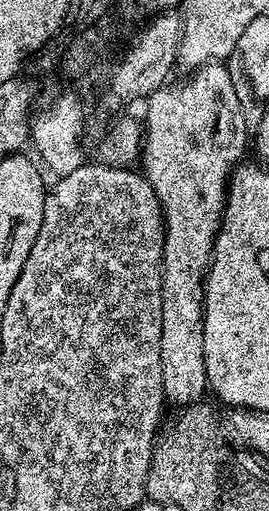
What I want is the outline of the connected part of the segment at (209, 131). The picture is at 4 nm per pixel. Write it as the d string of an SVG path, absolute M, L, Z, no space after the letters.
M214 63L211 65L202 65L200 69L192 70L188 74L186 81L174 80L172 83L166 83L154 93L149 94L145 105L145 117L143 116L143 144L141 147L141 156L139 158L140 168L143 170L143 176L149 180L149 183L155 195L161 204L161 214L165 217L165 242L163 243L163 259L161 260L161 306L163 307L163 335L159 343L161 352L161 362L163 363L163 391L165 400L170 406L184 407L200 402L204 393L207 393L209 376L205 370L205 356L203 355L203 319L205 318L205 277L209 274L209 260L213 257L213 244L217 238L217 232L221 229L221 222L225 215L225 203L227 200L227 186L229 178L233 176L234 169L242 164L241 157L247 153L247 146L251 141L251 133L247 128L245 130L245 113L246 106L242 105L239 95L235 91L235 83L231 83L228 64Z

